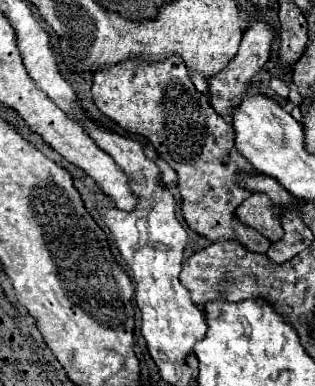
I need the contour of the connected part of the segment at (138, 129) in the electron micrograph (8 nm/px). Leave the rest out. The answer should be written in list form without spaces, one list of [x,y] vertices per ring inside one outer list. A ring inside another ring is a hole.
[[[172,55],[164,61],[128,57],[128,61],[120,61],[114,67],[98,69],[94,73],[92,97],[106,117],[126,131],[152,141],[158,155],[178,173],[182,215],[192,231],[210,241],[238,239],[246,249],[256,253],[268,251],[270,239],[242,225],[234,215],[240,201],[252,193],[234,181],[234,173],[252,173],[256,169],[234,149],[232,125],[216,115],[208,97],[194,87],[188,67],[180,57]]]

